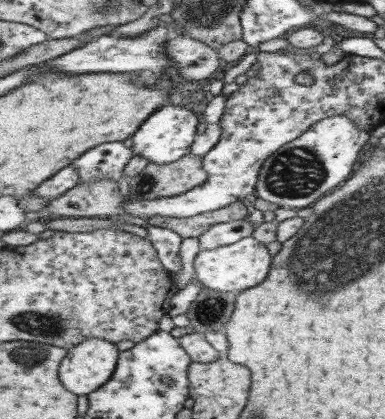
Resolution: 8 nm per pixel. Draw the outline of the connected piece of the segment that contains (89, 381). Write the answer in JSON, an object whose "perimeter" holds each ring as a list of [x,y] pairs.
{"perimeter":[[[93,337],[69,350],[60,379],[68,391],[89,397],[115,376],[120,354],[115,343]]]}

